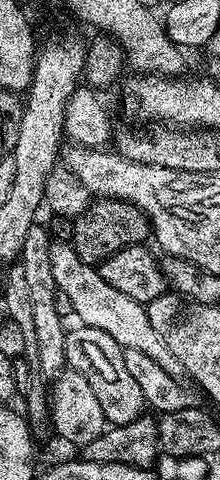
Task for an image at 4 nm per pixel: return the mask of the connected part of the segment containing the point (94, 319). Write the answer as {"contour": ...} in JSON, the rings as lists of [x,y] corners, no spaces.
{"contour":[[[53,243],[51,271],[58,292],[67,294],[67,297],[71,298],[74,306],[73,316],[82,325],[95,327],[105,331],[106,334],[111,334],[111,338],[115,338],[115,342],[119,342],[124,349],[139,350],[149,358],[155,358],[155,362],[159,362],[159,366],[163,366],[167,374],[176,377],[182,375],[183,369],[179,358],[171,354],[167,342],[163,342],[163,337],[155,331],[155,326],[151,326],[151,318],[147,314],[145,305],[135,302],[135,298],[127,298],[127,294],[115,290],[115,286],[107,286],[107,282],[103,282],[100,271],[94,265],[83,262],[79,254],[75,254],[72,243]]]}

